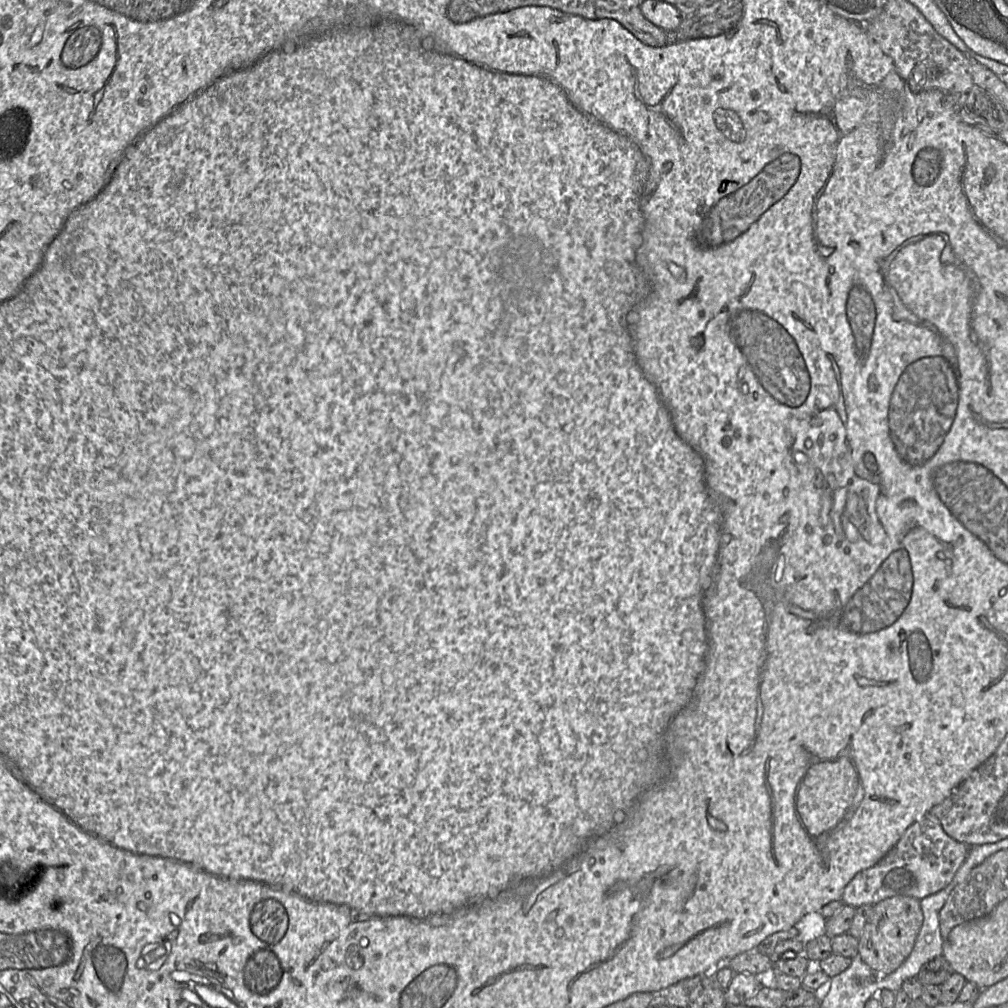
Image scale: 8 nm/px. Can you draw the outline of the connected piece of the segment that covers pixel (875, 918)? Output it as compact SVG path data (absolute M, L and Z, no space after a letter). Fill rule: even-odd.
M893 896L875 905L858 939L858 954L876 973L887 975L894 972L910 955L923 924L920 901L906 896Z

